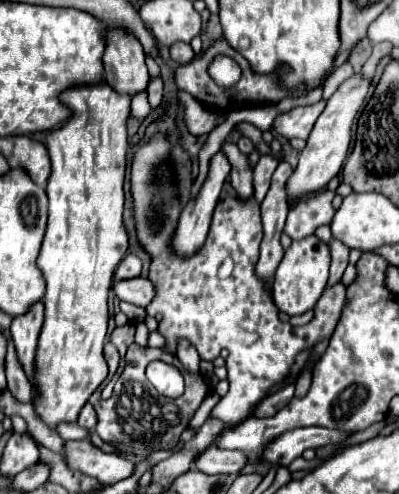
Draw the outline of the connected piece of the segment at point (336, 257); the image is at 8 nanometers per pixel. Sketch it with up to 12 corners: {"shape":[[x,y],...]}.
{"shape":[[331,242],[329,284],[341,280],[349,248],[343,242]]}

